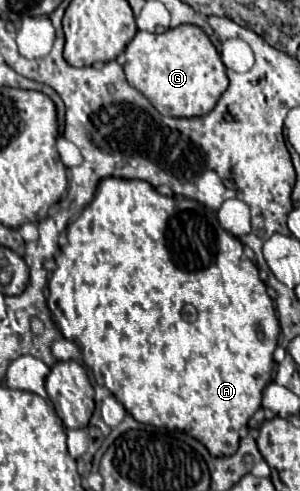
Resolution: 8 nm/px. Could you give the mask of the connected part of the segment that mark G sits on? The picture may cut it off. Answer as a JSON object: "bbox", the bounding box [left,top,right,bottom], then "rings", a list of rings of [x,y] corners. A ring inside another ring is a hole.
{"bbox":[125,24,229,118],"rings":[[[181,24],[163,34],[137,32],[125,50],[125,76],[147,100],[163,114],[175,118],[193,118],[209,114],[219,96],[227,90],[229,78],[225,64],[209,36],[193,24]]]}

